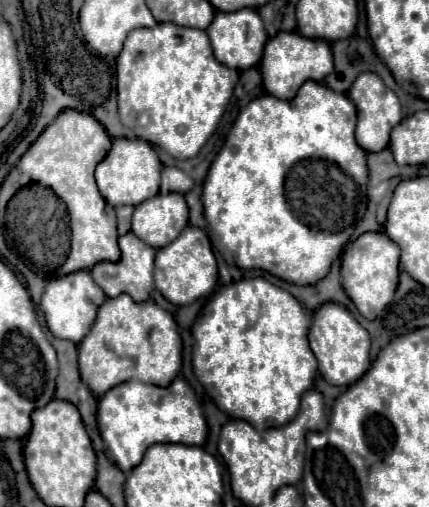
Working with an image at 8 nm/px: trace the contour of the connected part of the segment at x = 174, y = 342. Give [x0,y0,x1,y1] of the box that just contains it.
[78,294,182,396]

